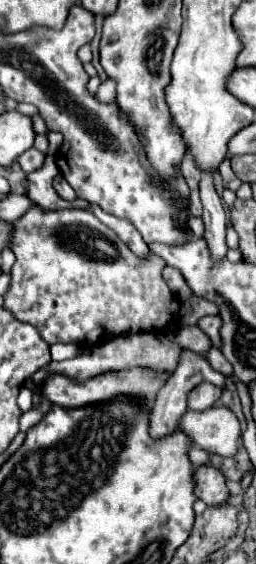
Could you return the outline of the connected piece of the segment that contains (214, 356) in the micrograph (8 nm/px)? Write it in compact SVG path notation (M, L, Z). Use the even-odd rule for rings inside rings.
M211 344L211 348L209 348L209 352L207 352L207 362L215 368L215 370L219 370L219 372L223 372L225 376L231 376L233 374L233 368L231 368L231 364L225 360L225 356L221 354L221 350L217 348L217 346L213 346Z

